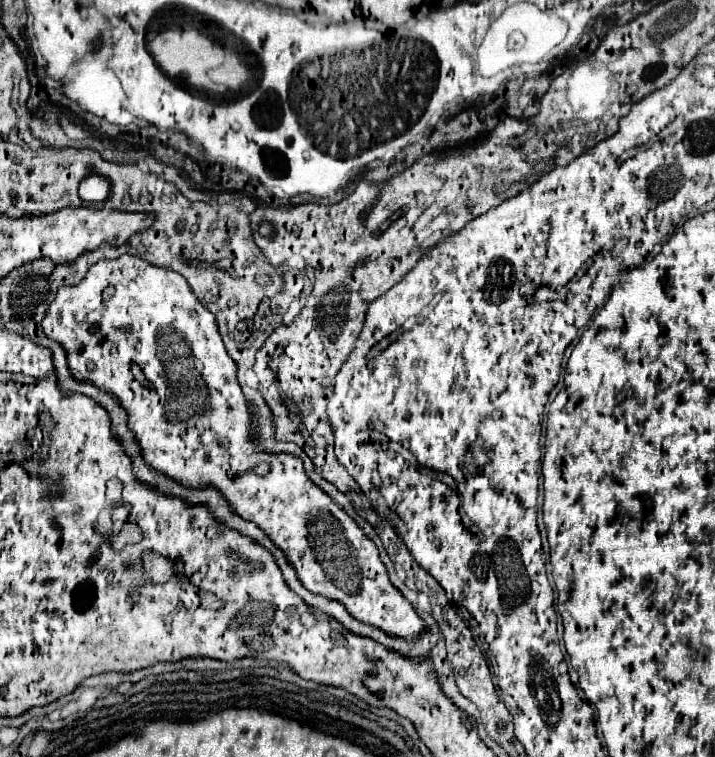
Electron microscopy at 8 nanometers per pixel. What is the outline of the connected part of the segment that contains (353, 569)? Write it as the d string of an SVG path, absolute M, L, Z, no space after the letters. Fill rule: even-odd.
M123 254L115 260L99 260L77 286L61 286L57 290L41 326L49 338L61 342L65 348L67 364L75 380L91 382L125 408L129 418L127 426L151 470L187 488L213 486L219 490L237 516L255 522L273 544L283 550L297 578L309 592L341 602L355 620L399 638L417 638L425 632L425 624L409 600L389 582L377 546L363 534L353 518L307 478L301 460L289 454L257 452L257 440L249 436L253 420L237 384L237 366L227 356L215 316L197 300L181 274L153 266L133 254ZM199 370L205 374L205 380L209 380L209 388L213 388L213 402L209 402ZM317 512L325 512L323 528L307 530L305 524L309 524Z

